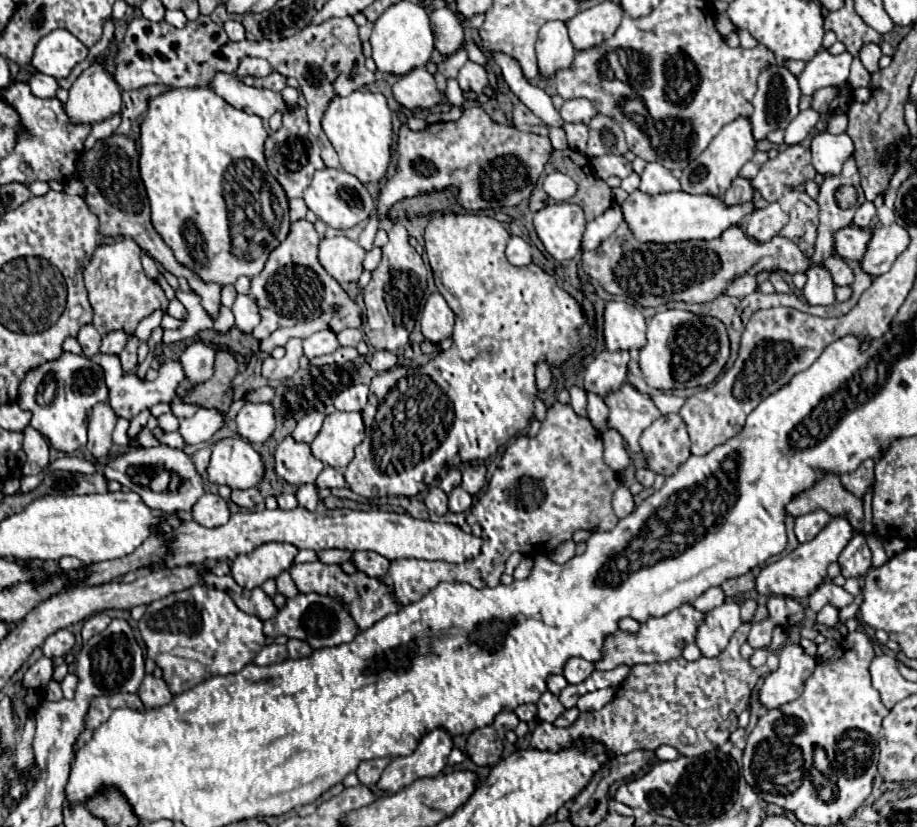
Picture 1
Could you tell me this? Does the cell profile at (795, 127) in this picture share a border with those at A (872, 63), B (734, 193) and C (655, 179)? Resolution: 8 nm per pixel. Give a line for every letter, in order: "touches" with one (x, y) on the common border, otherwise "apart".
A: apart
B: apart
C: apart

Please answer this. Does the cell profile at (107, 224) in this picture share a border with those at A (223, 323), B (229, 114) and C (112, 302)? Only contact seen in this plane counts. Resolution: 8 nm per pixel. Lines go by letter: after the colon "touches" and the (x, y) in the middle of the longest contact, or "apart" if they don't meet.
A: touches (217, 312)
B: touches (160, 234)
C: touches (134, 242)

